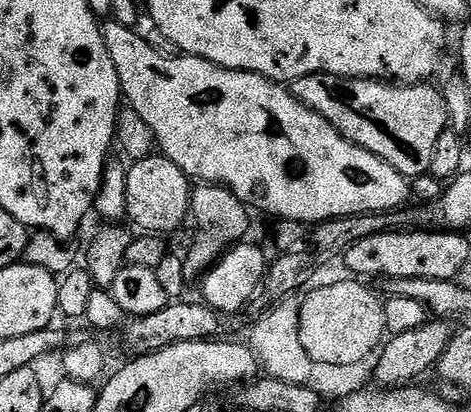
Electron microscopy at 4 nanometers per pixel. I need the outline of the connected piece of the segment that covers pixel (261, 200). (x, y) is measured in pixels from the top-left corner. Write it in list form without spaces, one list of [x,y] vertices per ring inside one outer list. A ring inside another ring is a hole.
[[[112,20],[106,21],[102,25],[101,35],[103,44],[107,44],[107,56],[111,56],[111,64],[115,64],[121,93],[128,109],[142,117],[143,122],[150,129],[154,143],[159,150],[161,148],[160,153],[173,161],[191,180],[223,186],[254,211],[262,210],[263,213],[270,214],[273,218],[285,218],[281,220],[289,224],[298,224],[297,222],[318,224],[333,221],[336,218],[359,217],[361,214],[383,214],[399,210],[410,201],[408,200],[410,179],[404,178],[395,168],[391,168],[391,164],[387,164],[379,156],[367,152],[362,146],[357,146],[351,140],[344,138],[323,116],[319,116],[310,106],[302,104],[294,96],[292,89],[286,88],[280,82],[273,81],[272,78],[264,78],[261,74],[252,74],[246,70],[228,70],[202,58],[162,54],[148,43],[144,33],[136,34],[137,32],[134,27],[124,26]]]

